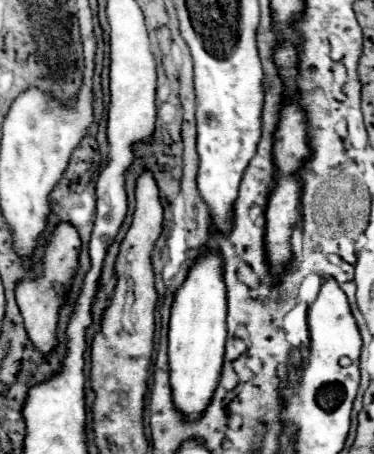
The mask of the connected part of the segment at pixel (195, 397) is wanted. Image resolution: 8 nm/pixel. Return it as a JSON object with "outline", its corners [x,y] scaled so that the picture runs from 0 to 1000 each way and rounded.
{"outline":[[[553,555],[527,568],[500,617],[468,643],[468,670],[452,714],[452,846],[463,894],[500,930],[532,925],[564,890],[602,780],[607,656],[596,626],[596,573],[580,555]]]}

